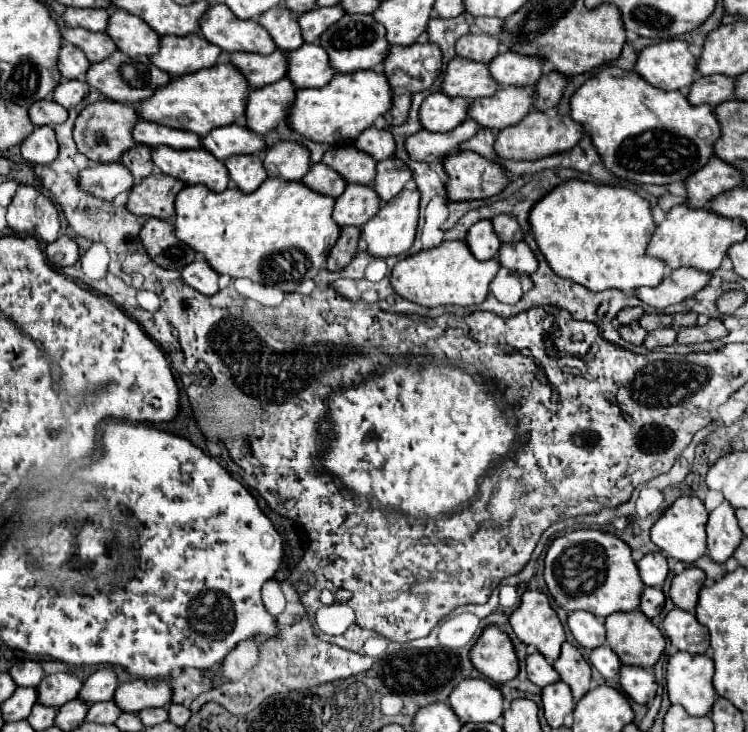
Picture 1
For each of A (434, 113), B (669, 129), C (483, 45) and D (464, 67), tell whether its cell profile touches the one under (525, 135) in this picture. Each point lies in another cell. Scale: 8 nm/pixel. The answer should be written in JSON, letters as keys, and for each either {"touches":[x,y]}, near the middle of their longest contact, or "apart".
{"A":"apart","B":{"touches":[578,122]},"C":"apart","D":"apart"}

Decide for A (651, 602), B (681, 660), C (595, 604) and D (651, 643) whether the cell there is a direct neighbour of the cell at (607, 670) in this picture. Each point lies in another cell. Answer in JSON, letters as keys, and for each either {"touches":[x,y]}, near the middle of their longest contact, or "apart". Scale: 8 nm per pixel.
{"A":"apart","B":"apart","C":"apart","D":{"touches":[614,652]}}

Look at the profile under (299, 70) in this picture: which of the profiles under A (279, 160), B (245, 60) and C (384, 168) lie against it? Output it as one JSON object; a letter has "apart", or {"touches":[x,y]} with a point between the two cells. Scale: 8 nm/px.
{"A":"apart","B":{"touches":[288,63]},"C":"apart"}

